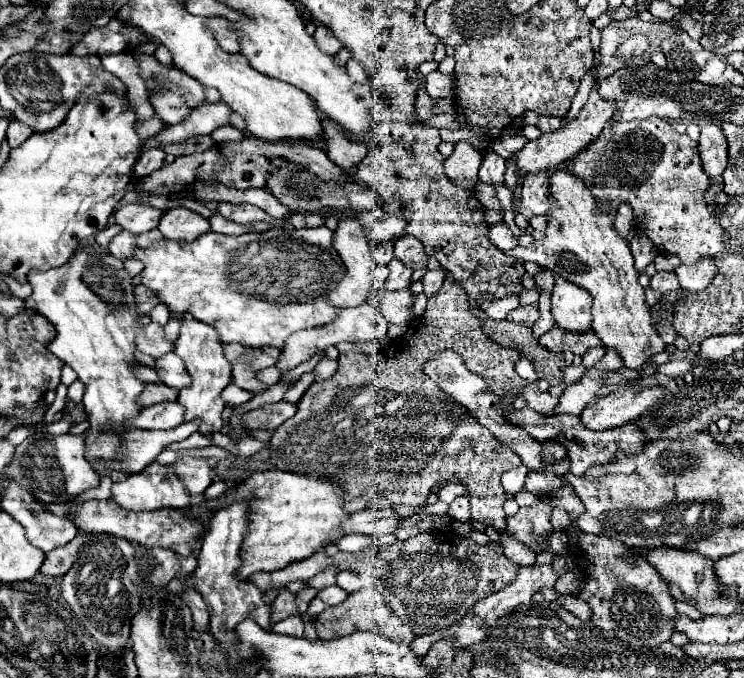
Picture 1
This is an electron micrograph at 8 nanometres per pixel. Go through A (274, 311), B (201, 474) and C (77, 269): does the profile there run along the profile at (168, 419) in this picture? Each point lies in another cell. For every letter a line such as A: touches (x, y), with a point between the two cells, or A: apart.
A: apart
B: apart
C: touches (132, 418)

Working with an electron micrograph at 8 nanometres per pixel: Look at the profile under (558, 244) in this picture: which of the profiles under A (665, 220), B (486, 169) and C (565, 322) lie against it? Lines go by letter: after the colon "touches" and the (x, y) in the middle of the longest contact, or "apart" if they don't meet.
A: touches (583, 182)
B: apart
C: touches (585, 290)

